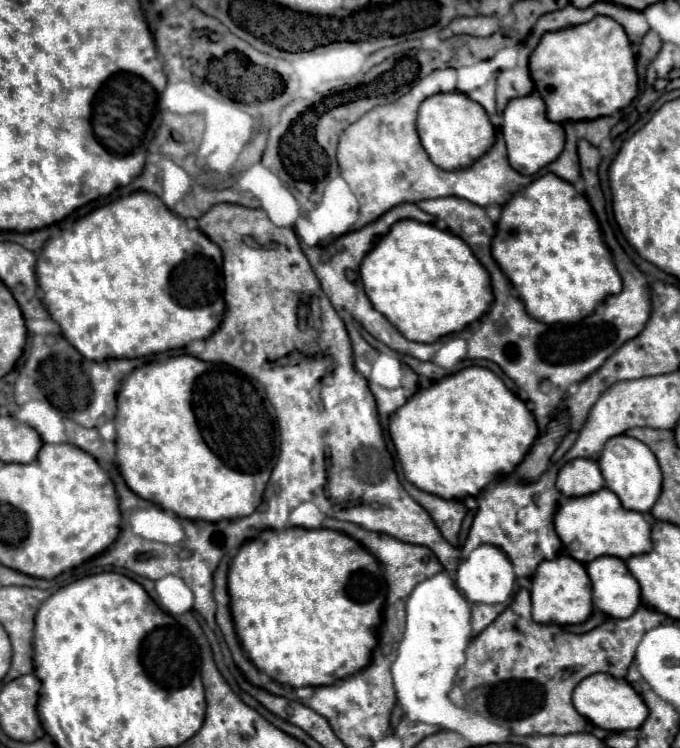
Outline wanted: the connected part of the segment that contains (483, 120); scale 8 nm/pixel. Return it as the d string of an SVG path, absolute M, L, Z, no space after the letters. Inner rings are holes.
M460 92L434 94L420 104L418 136L430 160L442 170L458 170L470 166L494 144L494 126L480 104Z

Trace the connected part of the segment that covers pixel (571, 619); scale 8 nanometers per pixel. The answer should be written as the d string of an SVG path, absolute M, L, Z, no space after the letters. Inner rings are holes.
M572 556L544 560L532 576L532 618L540 624L580 624L592 612L592 584L586 568Z

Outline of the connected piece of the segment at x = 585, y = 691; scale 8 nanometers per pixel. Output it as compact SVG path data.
M592 674L592 676L584 678L576 686L576 690L572 694L572 702L574 702L574 708L578 710L578 714L582 714L594 726L604 728L608 732L636 730L642 726L642 722L648 716L648 708L646 708L644 700L640 698L640 694L636 694L634 688L626 680L616 680L608 674Z

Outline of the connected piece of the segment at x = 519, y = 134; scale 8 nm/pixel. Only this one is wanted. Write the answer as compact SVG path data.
M532 92L528 98L514 98L502 112L502 136L508 148L510 166L520 174L536 174L540 168L554 162L564 148L562 124L550 122L546 118L546 106L540 94Z

